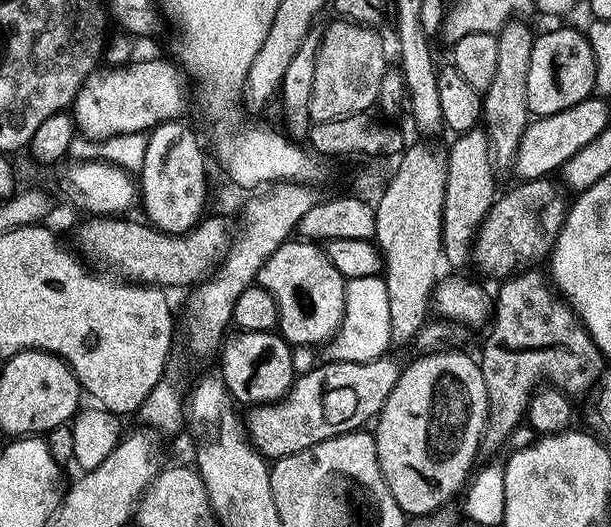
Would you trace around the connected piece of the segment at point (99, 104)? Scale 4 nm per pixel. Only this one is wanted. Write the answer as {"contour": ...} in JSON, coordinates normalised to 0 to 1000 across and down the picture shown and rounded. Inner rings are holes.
{"contour":[[[278,112],[275,114],[234,114],[229,121],[214,118],[206,125],[164,125],[149,137],[146,148],[139,148],[133,171],[126,171],[123,195],[113,207],[128,256],[149,269],[167,269],[185,258],[203,258],[219,250],[241,254],[260,235],[272,235],[298,222],[293,218],[306,197],[306,167],[300,161],[303,144]]]}

